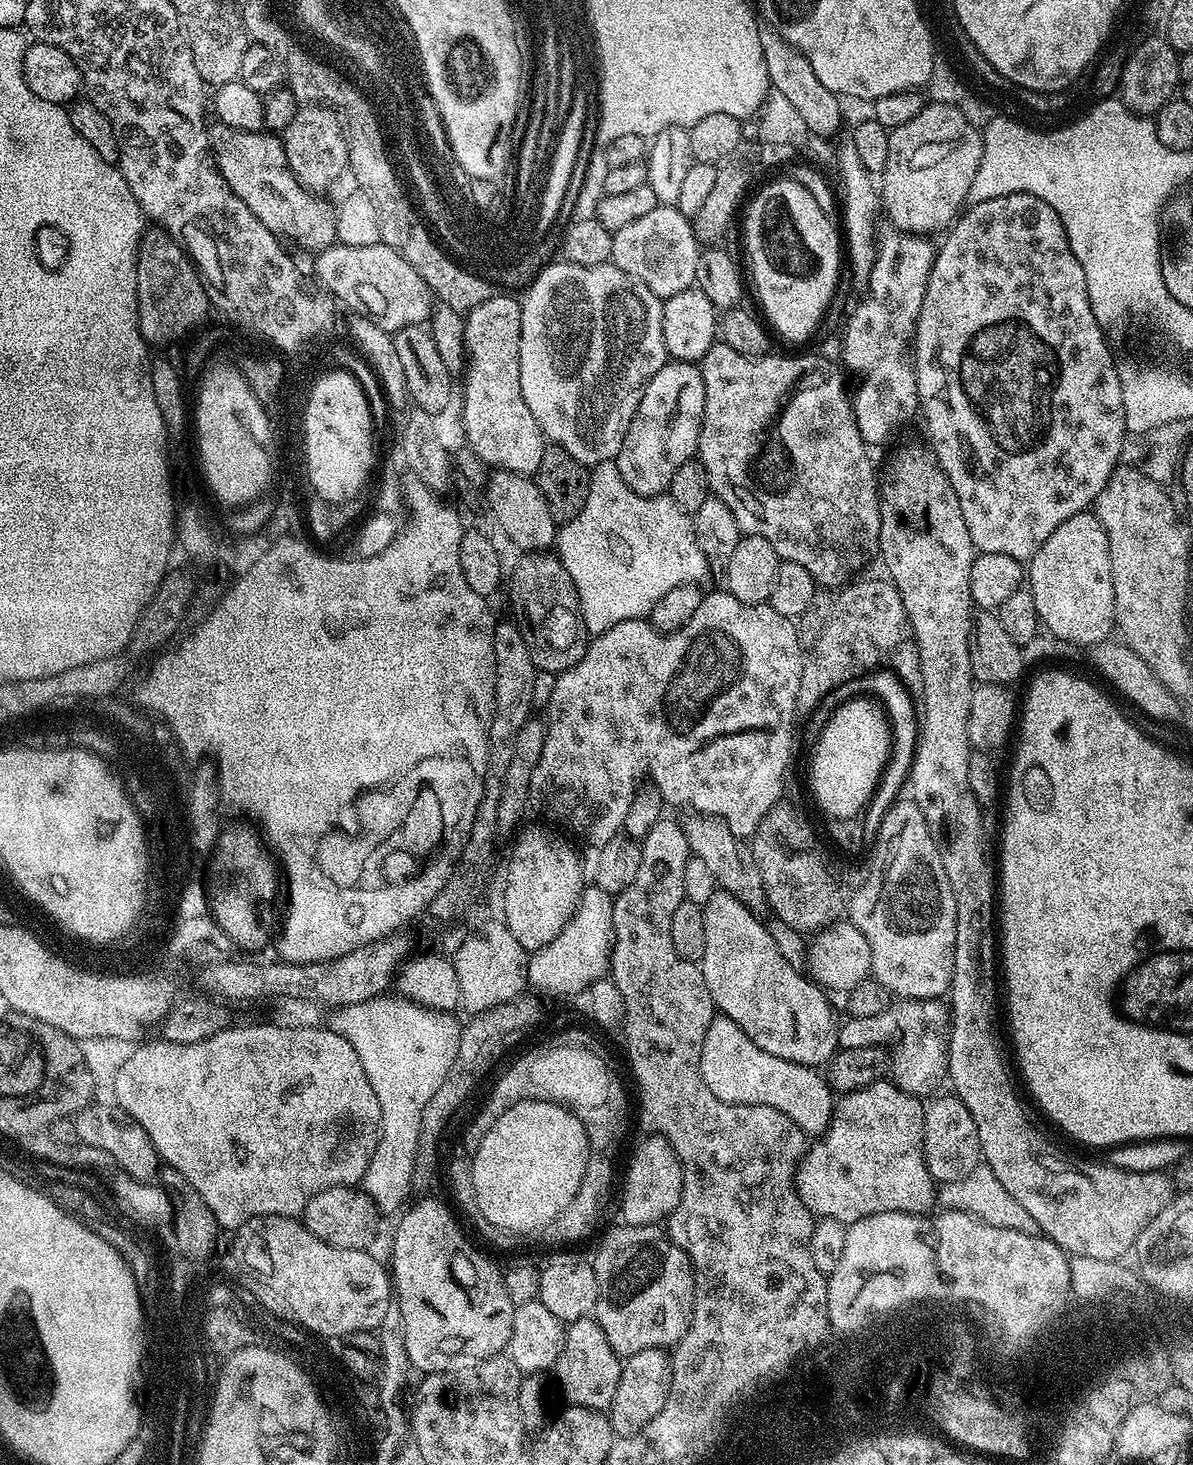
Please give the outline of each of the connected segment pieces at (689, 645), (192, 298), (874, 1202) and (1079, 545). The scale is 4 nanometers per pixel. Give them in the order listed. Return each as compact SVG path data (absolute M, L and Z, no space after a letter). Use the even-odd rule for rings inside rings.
M719 590L719 591L720 591L720 592L712 592L712 593L710 593L710 594L709 594L709 596L708 596L708 593L707 593L707 595L705 595L705 596L704 596L704 597L703 597L703 599L701 599L701 602L700 602L700 605L699 605L699 606L698 606L698 610L694 610L694 618L690 618L690 622L686 622L686 626L682 626L682 627L681 627L681 628L680 628L680 631L679 631L679 632L669 632L669 633L667 633L667 634L664 634L664 635L660 635L660 634L650 634L650 624L649 624L649 621L648 621L648 620L647 620L647 619L644 619L644 618L641 618L641 619L639 619L639 620L627 620L627 621L626 621L626 622L618 622L618 626L610 626L610 630L606 630L606 631L605 631L605 632L601 632L601 633L599 633L599 634L596 634L596 635L593 635L593 636L592 636L592 637L591 637L591 640L590 640L590 643L589 643L589 646L588 646L588 649L587 649L587 650L586 650L586 654L585 654L585 655L584 655L584 657L583 657L583 658L582 658L582 659L581 659L581 660L580 660L580 661L578 661L578 663L576 663L576 664L575 664L575 666L573 666L573 668L571 668L571 669L570 669L570 670L566 670L566 671L565 671L565 672L562 672L562 673L559 673L559 675L557 675L557 677L556 677L556 685L555 685L555 686L554 686L554 688L553 688L553 693L552 693L552 694L550 694L550 698L549 698L549 700L548 700L548 705L547 705L547 707L546 707L546 713L548 713L548 720L547 720L547 719L546 719L546 727L545 727L545 730L544 730L544 741L543 741L543 742L542 742L542 754L541 754L541 755L540 755L540 757L539 757L539 758L538 758L538 766L534 766L534 774L533 774L533 775L532 775L532 777L531 777L531 778L530 778L530 786L529 786L529 787L528 787L528 802L529 802L529 805L531 805L531 807L532 807L532 808L533 808L533 809L534 809L534 808L535 808L535 807L536 807L536 808L537 808L537 810L538 810L538 811L540 811L540 812L541 812L541 814L542 814L542 815L544 815L544 816L545 816L545 818L546 818L546 819L548 819L548 820L553 820L553 822L554 822L554 823L556 823L556 824L561 824L561 826L562 826L562 827L564 827L564 828L565 828L565 830L564 830L564 829L563 829L563 831L564 831L564 832L565 832L565 833L568 833L568 832L573 832L573 834L574 834L574 835L576 835L576 836L577 836L577 838L578 838L578 839L580 839L580 840L585 840L585 842L586 842L586 843L585 843L585 845L588 845L588 846L591 846L591 847L593 847L593 848L598 848L598 847L601 847L601 846L602 846L602 845L603 845L603 844L604 844L604 843L606 843L606 842L608 842L608 841L609 841L609 840L610 840L610 838L614 838L614 837L615 837L615 836L618 836L618 835L621 835L621 832L622 832L622 829L623 829L623 826L624 826L624 819L625 819L625 818L626 818L626 810L630 810L630 802L631 802L631 801L632 801L632 796L633 796L633 795L634 795L634 794L635 794L635 792L636 792L636 789L637 789L637 787L638 787L638 781L636 781L636 771L638 771L638 770L639 770L639 768L640 768L640 759L644 759L644 760L645 760L645 762L646 762L646 763L648 763L648 768L649 768L649 770L650 770L650 771L652 771L652 780L651 780L651 783L652 783L652 784L653 784L653 785L654 785L654 787L656 787L656 788L657 788L657 789L658 789L658 790L659 790L659 791L660 791L660 793L661 793L661 794L663 794L663 796L664 796L664 799L665 799L665 801L668 801L668 802L671 802L671 803L672 803L672 800L673 800L673 802L674 802L674 803L676 803L676 804L689 804L689 806L690 806L690 807L692 807L692 808L689 808L689 809L691 809L691 811L692 811L692 812L693 812L693 813L696 813L696 814L703 814L703 815L706 815L706 816L714 816L714 817L716 817L716 819L717 819L717 820L721 820L721 821L722 821L722 822L723 822L723 824L725 824L725 825L726 825L726 826L727 826L727 827L728 827L728 829L729 829L729 830L731 830L731 831L732 831L732 832L733 832L733 834L734 834L734 835L735 835L735 836L736 836L736 837L737 837L737 838L751 838L751 836L753 836L753 834L754 834L754 833L756 833L756 828L757 828L757 827L758 827L758 826L759 826L759 825L760 825L760 822L761 822L761 820L762 820L762 818L763 818L763 817L764 817L764 815L766 815L766 813L767 813L767 812L768 812L768 811L769 811L769 809L771 809L771 808L773 808L773 807L774 807L774 806L775 806L775 804L778 804L778 803L781 803L781 800L782 800L782 797L783 797L783 796L780 796L780 795L782 795L782 794L783 794L783 792L784 792L784 784L783 784L783 780L784 780L784 772L783 772L783 770L782 770L782 769L780 769L780 768L784 768L784 767L786 767L786 766L787 766L787 764L788 764L788 760L787 760L787 756L788 756L788 751L790 751L790 750L791 750L791 748L792 748L792 720L793 720L793 721L794 721L794 715L795 715L795 713L796 713L796 698L797 698L797 696L798 696L798 682L799 682L799 681L800 681L800 679L801 679L801 678L802 678L802 666L803 666L803 665L804 665L804 658L805 658L805 653L804 653L804 652L803 652L803 651L802 651L802 645L801 645L801 642L800 642L800 634L799 634L799 631L798 631L798 628L797 628L797 625L796 625L796 624L795 624L795 623L794 623L794 620L793 620L793 617L790 617L790 616L783 616L783 615L782 615L782 614L778 614L778 610L774 610L774 609L773 609L773 608L771 608L771 607L770 607L770 605L769 605L769 604L767 604L767 602L765 602L765 603L762 603L762 604L747 604L747 603L746 603L746 602L738 602L738 598L734 598L734 597L733 597L733 596L731 596L731 594L730 594L730 593L729 593L729 592L727 592L727 590ZM768 760L776 760L776 764L777 764L777 766L778 766L778 767L780 767L780 768L776 768L776 769L774 769L774 770L773 770L773 772L772 772L772 768L771 768L771 766L770 766L770 765L768 765Z
M160 230L145 231L136 263L136 296L140 306L140 332L149 346L163 346L173 337L183 335L204 316L204 286L199 272L192 266L183 247Z
M881 1078L876 1083L866 1086L857 1092L849 1092L839 1097L838 1103L835 1105L832 1120L828 1123L828 1127L824 1129L822 1135L807 1145L806 1151L800 1157L794 1171L794 1193L808 1207L813 1217L823 1218L829 1216L835 1220L840 1220L844 1225L854 1223L856 1219L866 1218L868 1215L876 1215L879 1212L907 1212L917 1214L928 1214L938 1200L938 1184L933 1180L930 1170L924 1161L924 1109L925 1105L921 1103L915 1096L911 1096L909 1092L903 1092L902 1089L896 1087L895 1084L887 1079Z
M1088 510L1074 514L1042 542L1042 546L1032 555L1026 568L1026 584L1034 598L1034 606L1040 615L1040 623L1050 628L1057 639L1082 646L1086 640L1100 640L1104 632L1108 634L1108 624L1112 617L1112 583L1108 576L1108 543L1096 516Z

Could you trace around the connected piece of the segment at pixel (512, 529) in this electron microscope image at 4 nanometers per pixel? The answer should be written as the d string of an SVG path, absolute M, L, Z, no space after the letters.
M496 470L487 477L486 508L496 524L520 547L520 550L548 550L558 536L558 524L553 520L542 498L540 487L531 475L522 472Z

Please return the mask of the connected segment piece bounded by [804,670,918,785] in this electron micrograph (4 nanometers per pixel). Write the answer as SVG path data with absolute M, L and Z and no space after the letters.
M873 670L863 676L852 676L844 684L839 684L807 717L808 725L804 728L804 740L808 746L815 745L820 739L820 732L827 726L829 718L839 710L840 705L846 700L855 700L867 694L875 698L886 709L886 715L890 721L890 770L885 771L882 776L883 783L892 784L895 780L900 780L909 775L912 757L916 751L918 736L916 737L916 724L918 728L918 708L912 705L912 700L908 697L908 692L904 689L904 684L896 676L891 676L885 670Z

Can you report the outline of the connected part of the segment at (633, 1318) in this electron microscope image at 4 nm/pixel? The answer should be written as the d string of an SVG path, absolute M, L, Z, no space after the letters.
M675 1244L673 1248L668 1248L668 1268L664 1268L664 1280L660 1280L652 1292L644 1292L636 1304L628 1304L628 1308L620 1308L620 1312L612 1312L612 1308L604 1304L604 1308L596 1308L594 1318L602 1326L616 1355L621 1358L651 1348L668 1350L686 1334L692 1320L692 1298L695 1294L696 1277L692 1271L692 1261Z

